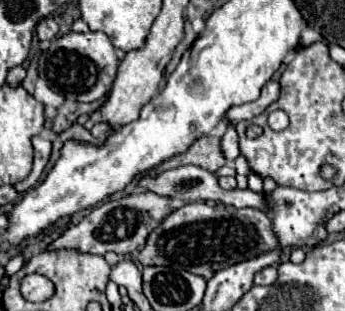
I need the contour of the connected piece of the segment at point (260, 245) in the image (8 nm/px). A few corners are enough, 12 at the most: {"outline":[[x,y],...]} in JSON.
{"outline":[[189,202],[139,252],[209,280],[277,248],[261,210]]}

